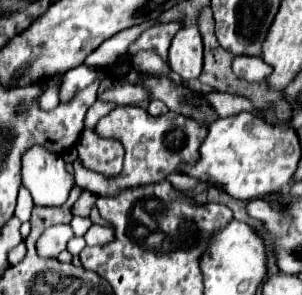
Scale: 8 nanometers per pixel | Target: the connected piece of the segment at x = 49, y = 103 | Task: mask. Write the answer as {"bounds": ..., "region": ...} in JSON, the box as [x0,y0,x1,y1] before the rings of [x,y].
{"bounds":[39,75,62,111],"region":[[[62,75],[54,76],[49,84],[49,88],[40,97],[39,104],[43,110],[50,111],[59,104],[58,92],[61,81]]]}

